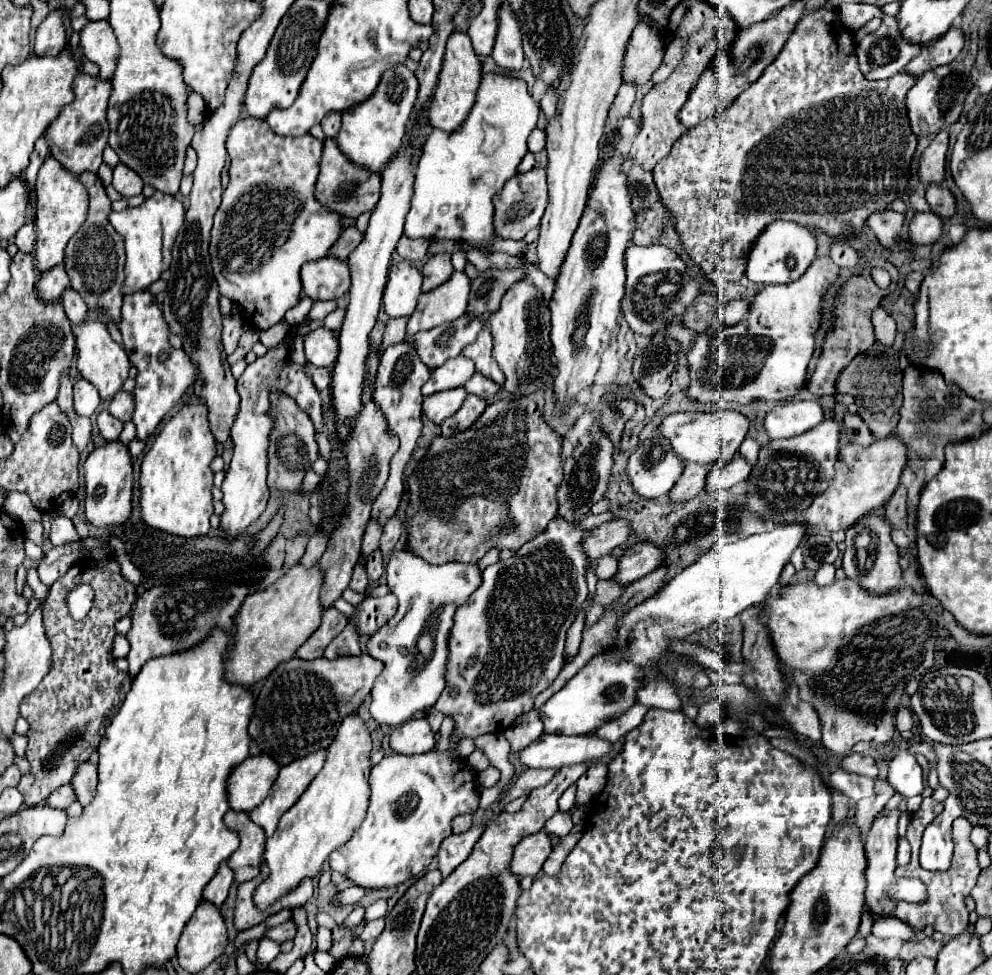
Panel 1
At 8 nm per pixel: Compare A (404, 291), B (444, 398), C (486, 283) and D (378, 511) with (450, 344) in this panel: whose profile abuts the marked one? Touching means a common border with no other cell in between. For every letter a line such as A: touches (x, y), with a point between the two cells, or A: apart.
A: apart
B: apart
C: touches (475, 317)
D: touches (418, 356)

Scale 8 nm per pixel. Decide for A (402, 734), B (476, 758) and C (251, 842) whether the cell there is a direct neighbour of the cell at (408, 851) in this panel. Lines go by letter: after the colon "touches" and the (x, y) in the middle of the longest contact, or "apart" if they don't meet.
A: touches (412, 754)
B: touches (469, 766)
C: apart

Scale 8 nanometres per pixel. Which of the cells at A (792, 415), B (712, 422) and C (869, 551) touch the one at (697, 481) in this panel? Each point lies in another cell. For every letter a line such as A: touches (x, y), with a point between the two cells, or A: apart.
A: apart
B: touches (698, 463)
C: apart

